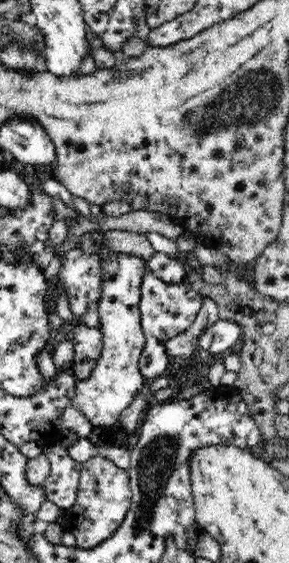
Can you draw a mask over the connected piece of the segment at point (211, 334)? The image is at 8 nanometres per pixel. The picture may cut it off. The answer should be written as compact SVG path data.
M218 319L200 334L198 350L208 350L211 354L218 354L225 349L232 348L241 336L243 336L243 330L239 324Z

